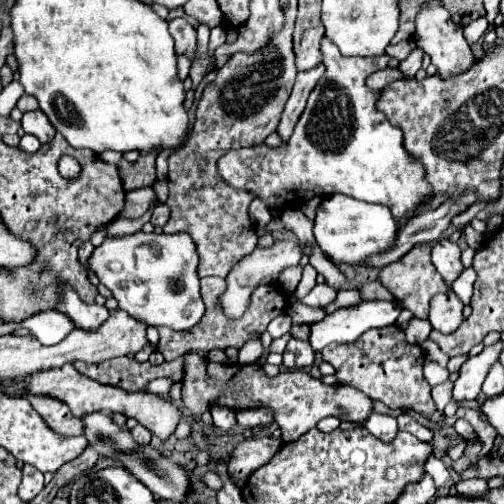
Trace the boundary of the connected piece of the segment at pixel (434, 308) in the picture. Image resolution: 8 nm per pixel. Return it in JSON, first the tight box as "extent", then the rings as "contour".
{"extent":[429,289,463,335],"contour":[[[449,289],[447,293],[439,293],[431,301],[429,321],[435,331],[449,335],[463,323],[463,303],[461,299]]]}

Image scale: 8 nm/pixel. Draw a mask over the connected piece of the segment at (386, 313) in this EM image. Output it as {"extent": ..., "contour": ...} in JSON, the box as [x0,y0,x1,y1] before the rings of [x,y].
{"extent":[311,301,401,353],"contour":[[[361,301],[355,307],[343,307],[311,325],[311,347],[319,353],[329,343],[351,343],[373,327],[393,325],[401,313],[397,301]]]}

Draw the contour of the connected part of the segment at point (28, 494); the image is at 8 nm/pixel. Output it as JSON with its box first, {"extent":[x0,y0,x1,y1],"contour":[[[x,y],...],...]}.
{"extent":[19,465,43,501],"contour":[[[31,465],[23,467],[23,481],[19,485],[19,497],[23,501],[31,501],[43,489],[43,475]]]}

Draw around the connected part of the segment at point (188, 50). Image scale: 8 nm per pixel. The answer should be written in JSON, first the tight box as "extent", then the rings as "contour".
{"extent":[169,19,197,59],"contour":[[[173,19],[169,23],[169,31],[175,39],[175,51],[177,55],[185,53],[189,59],[195,57],[195,49],[197,49],[197,31],[187,23],[187,19]]]}

